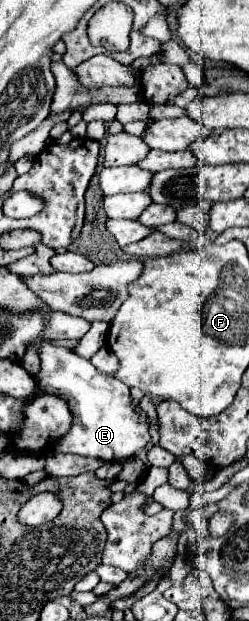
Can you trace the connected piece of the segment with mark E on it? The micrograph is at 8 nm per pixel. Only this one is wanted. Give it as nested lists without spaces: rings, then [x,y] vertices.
[[[36,336],[30,346],[34,346],[40,356],[40,372],[36,378],[38,392],[64,398],[74,416],[68,434],[62,436],[58,444],[54,444],[56,452],[94,456],[102,460],[126,460],[148,444],[150,434],[146,414],[134,412],[130,390],[124,382],[98,372],[90,360],[78,356],[74,348],[54,346],[48,338]]]

